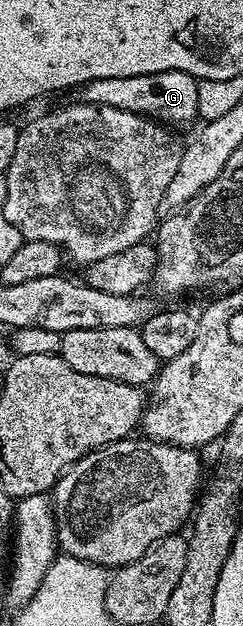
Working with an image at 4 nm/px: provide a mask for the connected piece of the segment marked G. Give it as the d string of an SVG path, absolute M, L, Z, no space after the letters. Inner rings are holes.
M177 70L94 80L84 83L82 93L83 101L143 114L161 124L171 124L173 127L180 126L183 122L197 121L198 118L198 81L186 72Z

